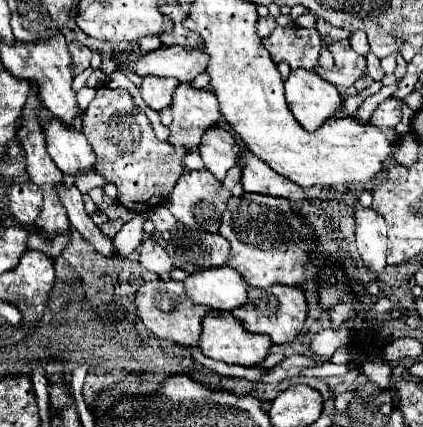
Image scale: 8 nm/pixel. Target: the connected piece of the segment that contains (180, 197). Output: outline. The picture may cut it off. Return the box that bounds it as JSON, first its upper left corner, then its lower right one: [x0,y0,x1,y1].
[165,170,231,234]

